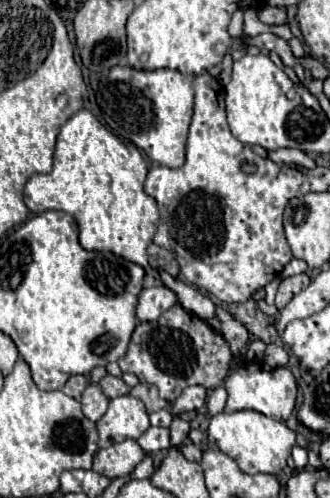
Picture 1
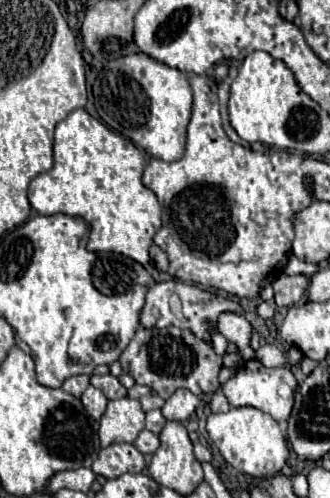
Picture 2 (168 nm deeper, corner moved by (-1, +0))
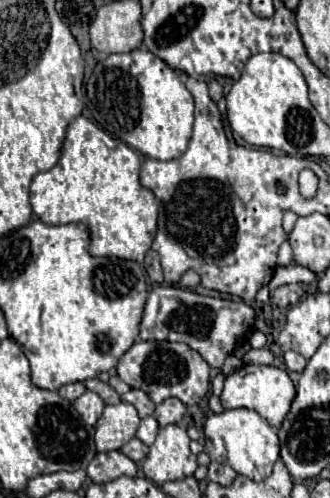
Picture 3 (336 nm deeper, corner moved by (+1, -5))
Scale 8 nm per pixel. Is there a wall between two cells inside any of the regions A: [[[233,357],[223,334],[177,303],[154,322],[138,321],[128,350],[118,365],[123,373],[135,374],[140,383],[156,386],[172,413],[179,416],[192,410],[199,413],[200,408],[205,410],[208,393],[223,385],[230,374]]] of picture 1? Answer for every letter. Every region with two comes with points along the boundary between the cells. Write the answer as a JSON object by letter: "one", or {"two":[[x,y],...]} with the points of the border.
{"A":{"two":[[209,391],[198,383],[189,385],[169,404]]}}

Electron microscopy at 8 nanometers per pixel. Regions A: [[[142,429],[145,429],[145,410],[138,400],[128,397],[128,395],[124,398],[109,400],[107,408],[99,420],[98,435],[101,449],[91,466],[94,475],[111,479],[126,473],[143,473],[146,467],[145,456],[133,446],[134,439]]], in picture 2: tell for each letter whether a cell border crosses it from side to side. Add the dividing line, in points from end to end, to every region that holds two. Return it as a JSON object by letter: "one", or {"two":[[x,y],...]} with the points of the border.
{"A":{"two":[[132,443],[125,441],[115,442],[101,447]]}}

